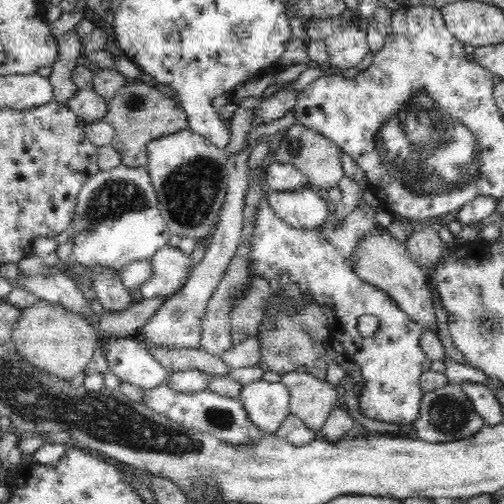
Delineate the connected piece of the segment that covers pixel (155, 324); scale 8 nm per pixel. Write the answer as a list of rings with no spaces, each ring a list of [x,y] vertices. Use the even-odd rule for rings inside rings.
[[[244,146],[240,152],[228,155],[227,170],[229,175],[228,186],[225,192],[225,201],[222,205],[219,220],[215,225],[214,232],[210,237],[210,244],[206,248],[203,259],[192,269],[187,282],[173,296],[170,296],[158,312],[139,329],[140,337],[148,339],[148,343],[166,346],[168,348],[198,348],[201,344],[200,324],[205,315],[208,302],[219,285],[219,282],[237,252],[241,240],[243,228],[243,208],[246,202],[248,190],[252,184],[248,178],[248,156],[250,148]]]

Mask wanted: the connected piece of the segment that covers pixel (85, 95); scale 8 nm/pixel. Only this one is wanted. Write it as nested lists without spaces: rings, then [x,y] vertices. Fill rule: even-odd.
[[[93,88],[78,89],[72,98],[68,98],[63,104],[76,115],[80,116],[85,123],[104,120],[108,112],[108,104]]]

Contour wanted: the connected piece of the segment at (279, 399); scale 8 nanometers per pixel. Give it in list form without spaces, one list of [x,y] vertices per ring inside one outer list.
[[[250,382],[243,386],[239,398],[246,407],[248,418],[266,434],[274,434],[290,413],[290,393],[282,382]]]

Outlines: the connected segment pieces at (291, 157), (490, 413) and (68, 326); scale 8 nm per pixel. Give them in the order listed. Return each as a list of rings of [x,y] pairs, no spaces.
[[[293,125],[282,138],[278,151],[274,154],[274,163],[288,164],[304,174],[306,180],[315,189],[332,189],[338,187],[338,182],[344,178],[341,149],[316,133],[316,130],[306,129],[303,125]]]
[[[468,380],[457,385],[461,388],[462,394],[471,401],[477,413],[483,417],[484,424],[494,426],[503,421],[503,406],[496,399],[493,388]]]
[[[38,300],[38,304],[24,308],[12,331],[10,342],[23,360],[47,372],[58,380],[72,380],[92,362],[97,348],[95,329],[78,312],[70,312],[62,304]]]

